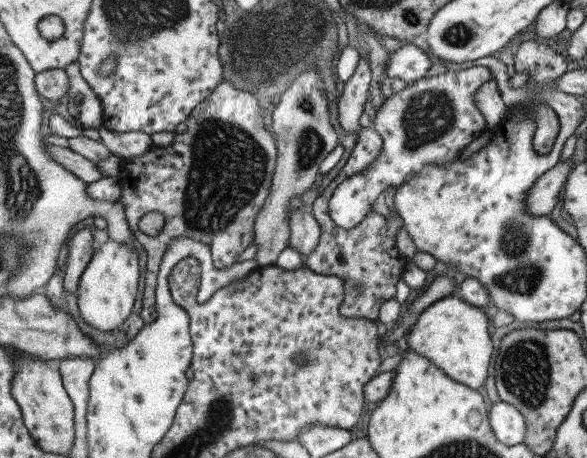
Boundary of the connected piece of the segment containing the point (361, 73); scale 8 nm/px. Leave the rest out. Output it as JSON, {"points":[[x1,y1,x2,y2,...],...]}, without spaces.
{"points":[[359,58,358,67,353,76,342,85,341,96,338,99,338,122,340,129,346,135,359,131,358,118,364,112,368,87,372,80,368,58]]}

